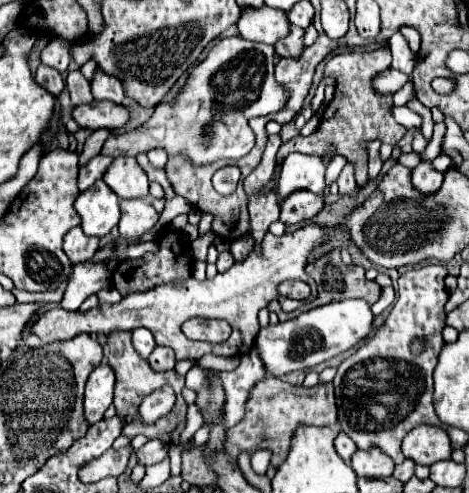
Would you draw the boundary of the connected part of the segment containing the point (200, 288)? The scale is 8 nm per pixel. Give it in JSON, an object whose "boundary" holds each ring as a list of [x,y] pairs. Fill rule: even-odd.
{"boundary":[[[305,225],[293,233],[285,233],[281,237],[275,237],[271,233],[265,235],[263,239],[263,255],[257,257],[251,253],[245,263],[233,265],[225,273],[217,273],[213,281],[195,281],[193,277],[189,281],[173,281],[159,285],[147,293],[131,293],[123,297],[115,305],[97,305],[95,309],[87,313],[79,311],[65,311],[61,307],[55,307],[39,317],[39,321],[33,325],[33,333],[39,335],[45,343],[51,341],[63,341],[71,339],[81,333],[89,335],[111,335],[113,331],[133,331],[137,327],[145,327],[153,333],[157,345],[171,347],[175,351],[177,359],[201,359],[207,353],[213,355],[223,355],[223,357],[239,357],[247,353],[257,337],[259,331],[259,321],[257,313],[259,309],[267,307],[269,301],[277,299],[281,303],[283,311],[295,311],[303,303],[309,303],[317,298],[317,284],[308,276],[305,271],[307,257],[311,251],[319,245],[327,243],[327,229],[325,225]],[[308,278],[311,293],[309,299],[305,301],[291,301],[279,293],[279,283],[287,279]],[[189,317],[215,317],[215,319],[227,319],[229,325],[233,327],[233,333],[229,337],[229,345],[201,345],[197,341],[191,341],[183,335],[181,325]]]}

